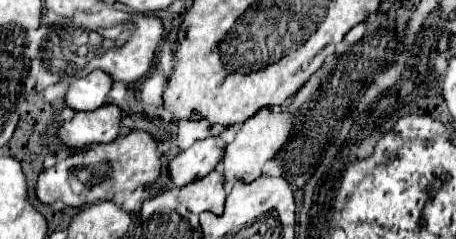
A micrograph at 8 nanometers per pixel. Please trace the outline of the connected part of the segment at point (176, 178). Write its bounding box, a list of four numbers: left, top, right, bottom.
[168,135,224,187]

